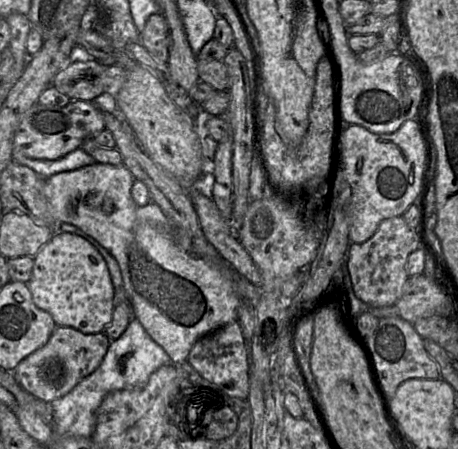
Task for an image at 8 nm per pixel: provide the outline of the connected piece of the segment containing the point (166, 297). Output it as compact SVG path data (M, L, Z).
M96 162L77 170L60 172L44 178L44 193L49 206L51 207L51 211L59 223L69 223L78 227L87 235L94 238L116 259L121 270L123 288L125 289L131 304L132 318L137 319L142 324L148 335L164 349L168 354L171 363L181 364L187 361L188 355L198 339L234 320L237 320L237 310L240 304L240 298L234 290L233 274L238 272L229 262L224 261L224 263L210 264L192 254L191 233L171 222L154 202L151 201L144 206L139 206L134 202L131 196L131 189L134 180L133 175L124 164L111 165Z

